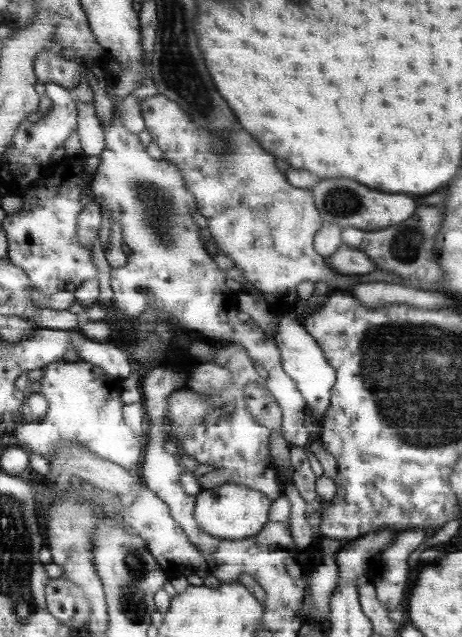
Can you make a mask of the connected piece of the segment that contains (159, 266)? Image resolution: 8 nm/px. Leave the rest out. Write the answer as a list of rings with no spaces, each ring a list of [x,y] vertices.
[[[114,110],[112,119],[102,122],[106,130],[107,145],[104,153],[99,157],[100,163],[95,174],[89,178],[93,200],[109,213],[112,222],[120,222],[123,231],[123,240],[131,252],[128,261],[121,268],[112,268],[111,287],[114,292],[113,304],[120,315],[138,317],[149,309],[158,315],[163,315],[168,321],[182,328],[189,328],[190,332],[199,332],[204,339],[226,339],[228,343],[245,346],[253,361],[258,362],[270,375],[267,379],[268,390],[278,402],[282,411],[281,434],[288,446],[307,447],[314,434],[309,433],[305,426],[306,403],[298,384],[285,373],[281,363],[281,349],[275,337],[269,338],[261,328],[246,325],[237,316],[240,311],[239,293],[231,290],[227,284],[227,274],[215,264],[215,258],[207,252],[205,240],[201,236],[201,228],[197,226],[193,214],[198,211],[198,200],[189,190],[182,170],[164,158],[155,160],[149,156],[141,138],[129,132],[121,120],[121,114]]]

